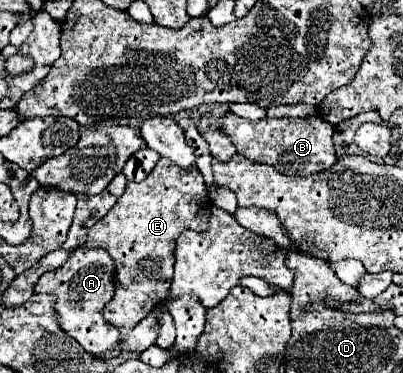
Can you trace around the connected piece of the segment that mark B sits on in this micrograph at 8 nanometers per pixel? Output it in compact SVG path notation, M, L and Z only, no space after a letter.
M225 114L219 118L219 130L225 132L235 144L237 152L249 160L271 164L277 172L285 176L311 176L331 168L337 162L337 154L333 148L333 126L325 124L319 116L311 118L261 118L259 122L251 122L239 118L235 114Z

